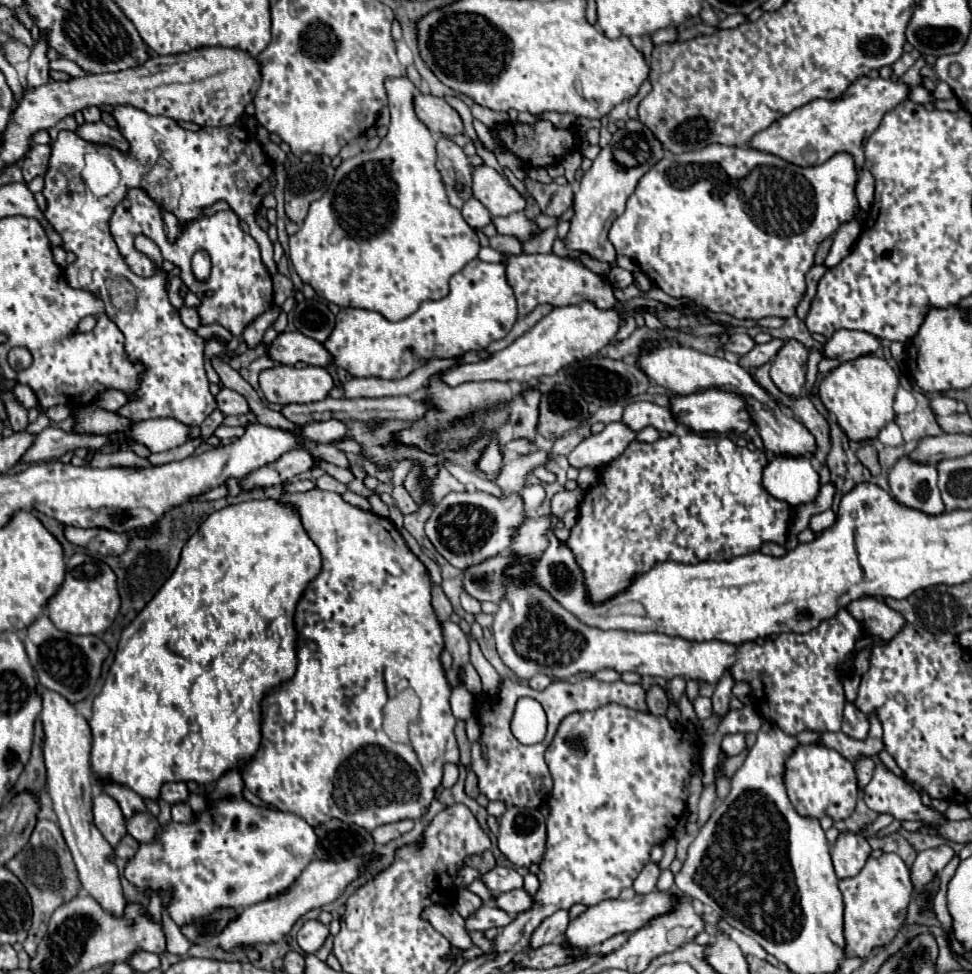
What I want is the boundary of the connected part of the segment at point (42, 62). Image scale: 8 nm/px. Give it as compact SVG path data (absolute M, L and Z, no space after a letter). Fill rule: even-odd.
M39 32L39 40L35 42L33 50L31 50L31 58L29 58L29 74L27 74L27 88L37 88L45 82L49 82L49 58L47 58L47 50L49 50L49 34Z

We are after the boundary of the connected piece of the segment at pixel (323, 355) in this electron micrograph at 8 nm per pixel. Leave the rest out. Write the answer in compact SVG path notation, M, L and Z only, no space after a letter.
M281 332L277 338L269 344L267 356L281 364L295 364L305 362L313 366L327 366L333 362L331 354L325 350L325 346L309 336L303 336L301 332Z

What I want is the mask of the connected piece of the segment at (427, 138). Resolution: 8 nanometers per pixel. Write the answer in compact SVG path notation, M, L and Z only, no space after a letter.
M401 76L401 78L385 78L385 90L387 90L387 102L389 102L389 110L391 110L389 134L381 140L381 144L373 152L361 152L361 154L357 154L357 156L353 156L349 160L343 160L343 164L337 168L335 178L329 184L329 188L323 194L323 198L319 198L317 202L313 202L309 206L309 214L307 214L301 230L289 238L289 258L291 258L299 278L303 282L307 282L309 286L313 286L313 290L317 292L319 298L323 296L327 302L333 302L339 308L353 306L353 308L375 310L375 312L383 314L387 320L397 322L397 320L403 320L409 314L413 314L421 306L421 302L439 300L439 298L447 296L449 278L453 274L457 274L457 270L461 270L467 262L471 262L477 256L479 238L477 238L477 232L463 220L461 212L457 208L453 208L449 204L447 196L445 196L445 186L443 186L441 174L435 168L435 138L431 136L427 126L415 116L415 110L413 110L413 96L415 96L413 82L409 78L405 78L405 76Z

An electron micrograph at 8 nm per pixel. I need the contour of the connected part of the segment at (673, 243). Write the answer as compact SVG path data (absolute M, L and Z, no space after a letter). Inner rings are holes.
M709 144L703 150L693 150L693 152L683 152L683 154L665 154L661 162L657 162L637 184L635 192L629 196L625 212L613 222L609 230L609 242L613 244L617 254L629 256L645 274L647 278L659 286L665 294L679 298L679 296L689 296L701 306L709 308L711 312L727 312L739 320L761 320L767 316L777 316L777 318L791 318L795 316L795 308L801 302L805 294L805 274L815 262L815 252L817 246L831 234L837 232L837 228L851 220L859 212L859 202L855 198L855 184L857 184L859 172L855 170L853 158L845 152L835 154L827 162L819 166L809 166L801 168L795 166L775 154L767 154L761 150L755 150L751 146L725 146L725 144Z

